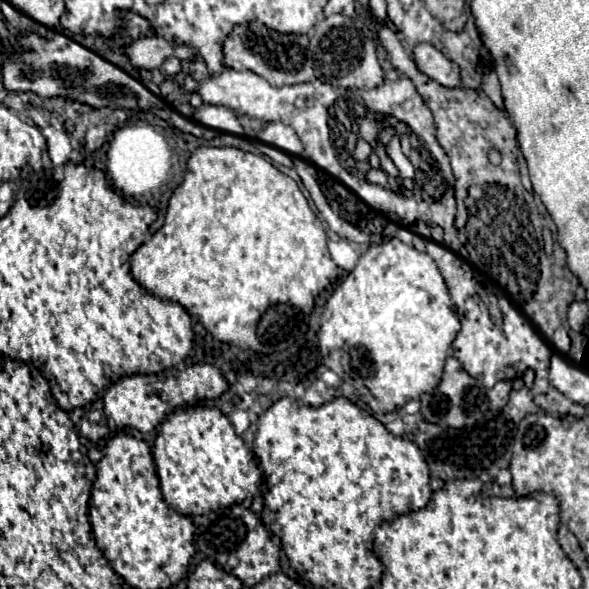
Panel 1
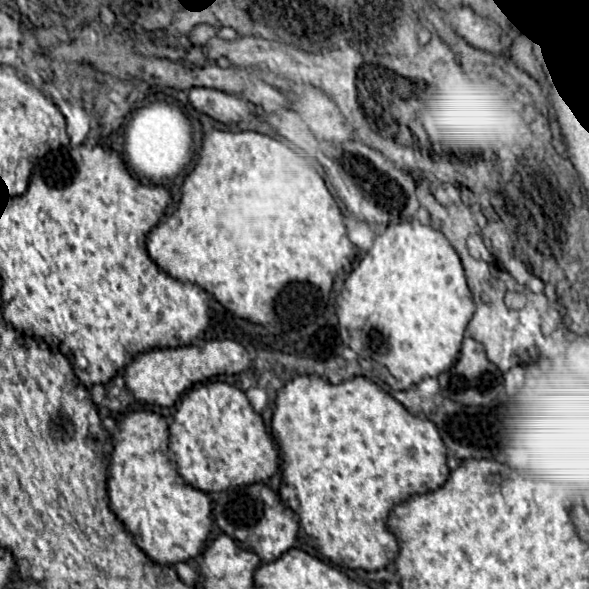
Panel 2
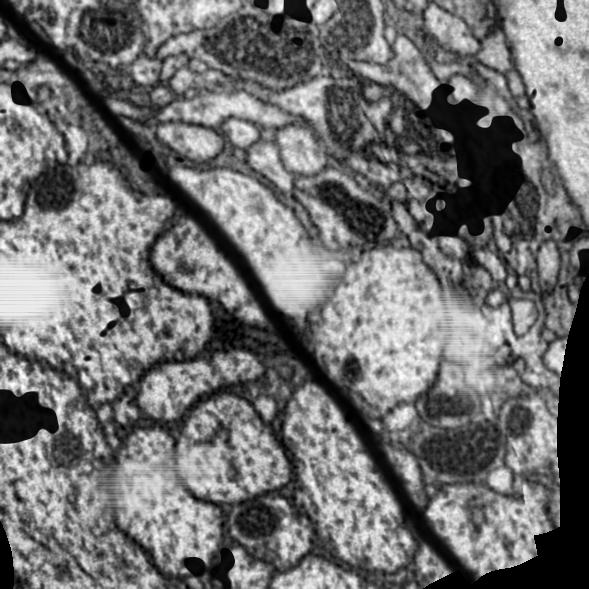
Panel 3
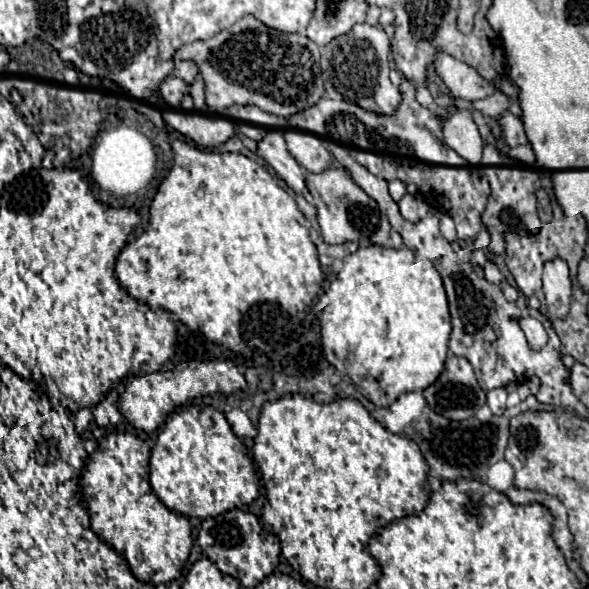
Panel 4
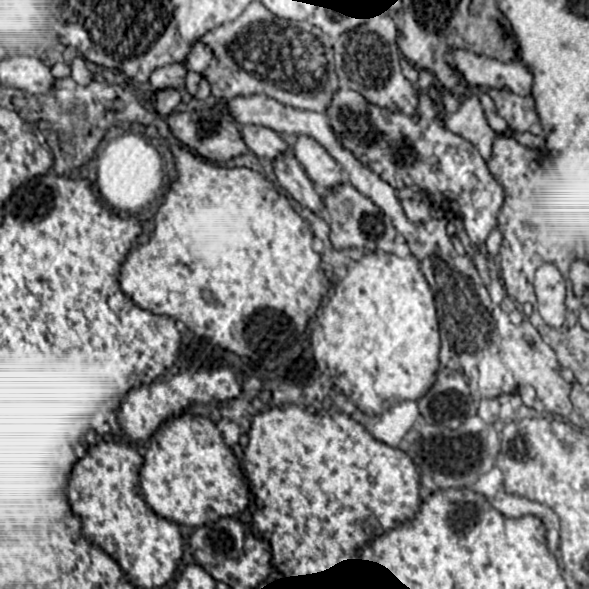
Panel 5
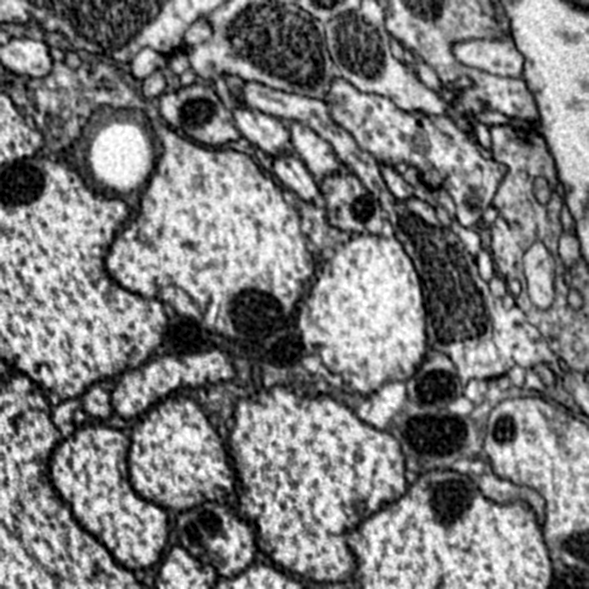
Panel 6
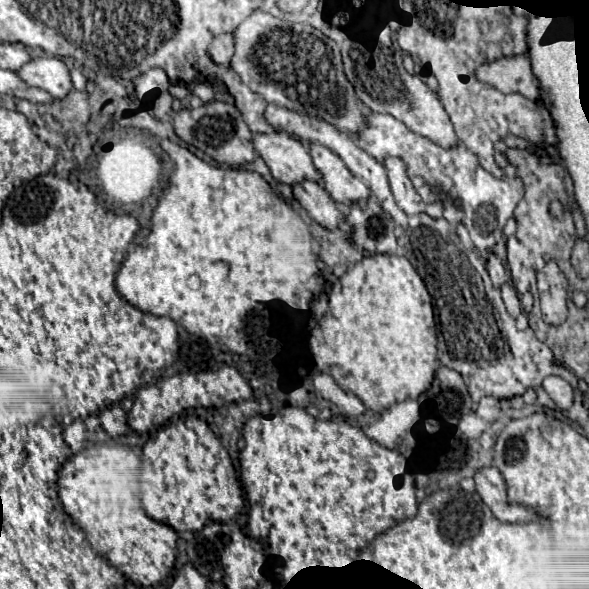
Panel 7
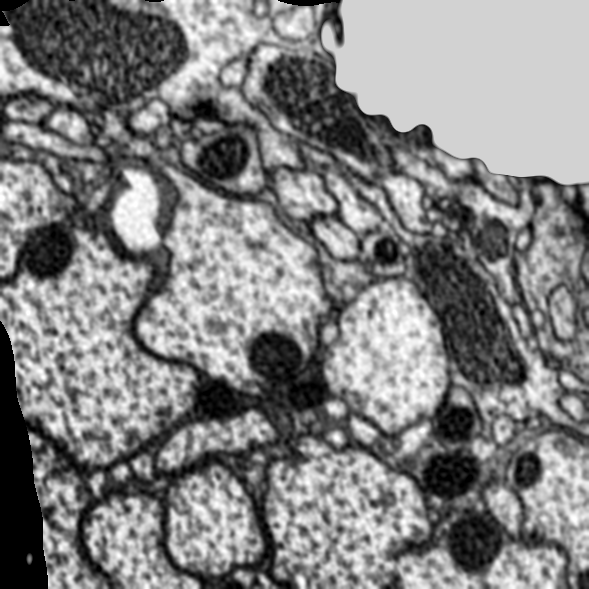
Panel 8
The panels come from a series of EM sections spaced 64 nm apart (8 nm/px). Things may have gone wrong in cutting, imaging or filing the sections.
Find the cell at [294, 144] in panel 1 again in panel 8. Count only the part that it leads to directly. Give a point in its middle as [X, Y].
[359, 216]

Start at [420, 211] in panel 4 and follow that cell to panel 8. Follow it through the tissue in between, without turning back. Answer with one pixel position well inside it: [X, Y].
[302, 95]

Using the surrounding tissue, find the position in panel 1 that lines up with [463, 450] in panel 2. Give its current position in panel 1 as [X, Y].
[445, 471]

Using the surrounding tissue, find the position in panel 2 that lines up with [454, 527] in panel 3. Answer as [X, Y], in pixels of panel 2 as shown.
[472, 502]

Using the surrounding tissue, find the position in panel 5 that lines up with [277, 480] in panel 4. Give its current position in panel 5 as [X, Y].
[270, 487]

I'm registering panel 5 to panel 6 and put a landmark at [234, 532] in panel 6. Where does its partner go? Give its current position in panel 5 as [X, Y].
[246, 550]

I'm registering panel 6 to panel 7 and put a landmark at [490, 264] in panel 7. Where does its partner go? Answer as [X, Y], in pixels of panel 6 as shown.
[478, 246]

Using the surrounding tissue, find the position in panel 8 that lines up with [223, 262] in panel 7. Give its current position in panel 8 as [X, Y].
[232, 290]

